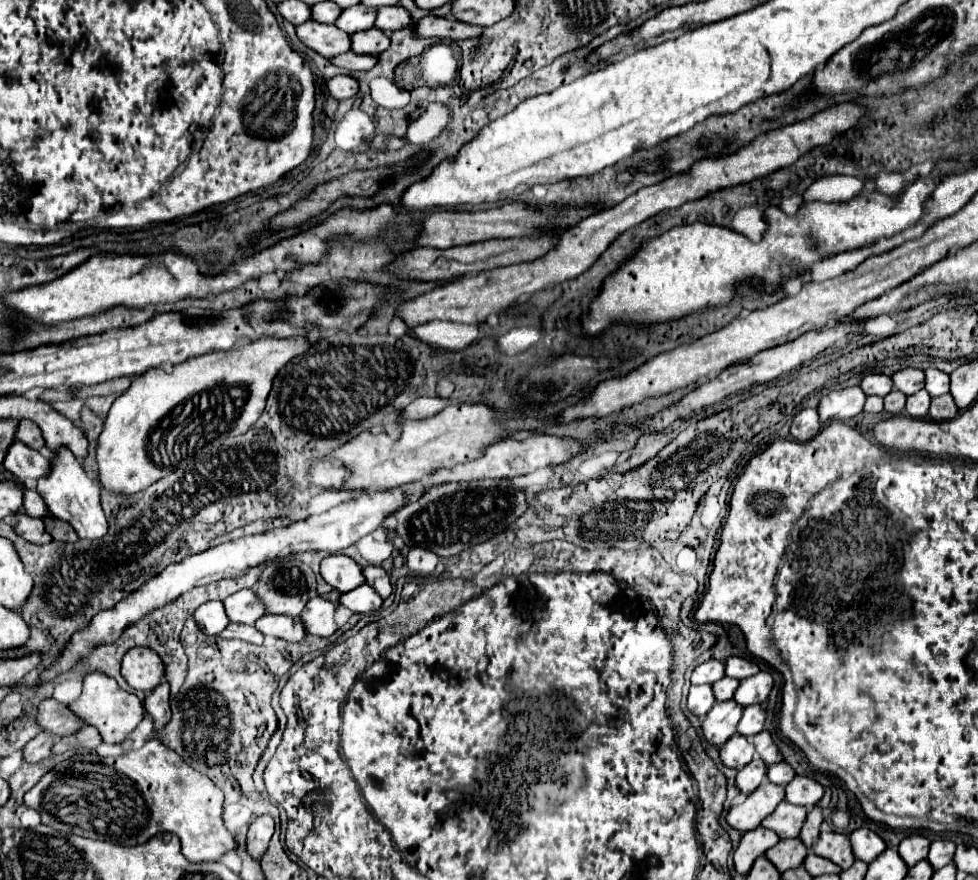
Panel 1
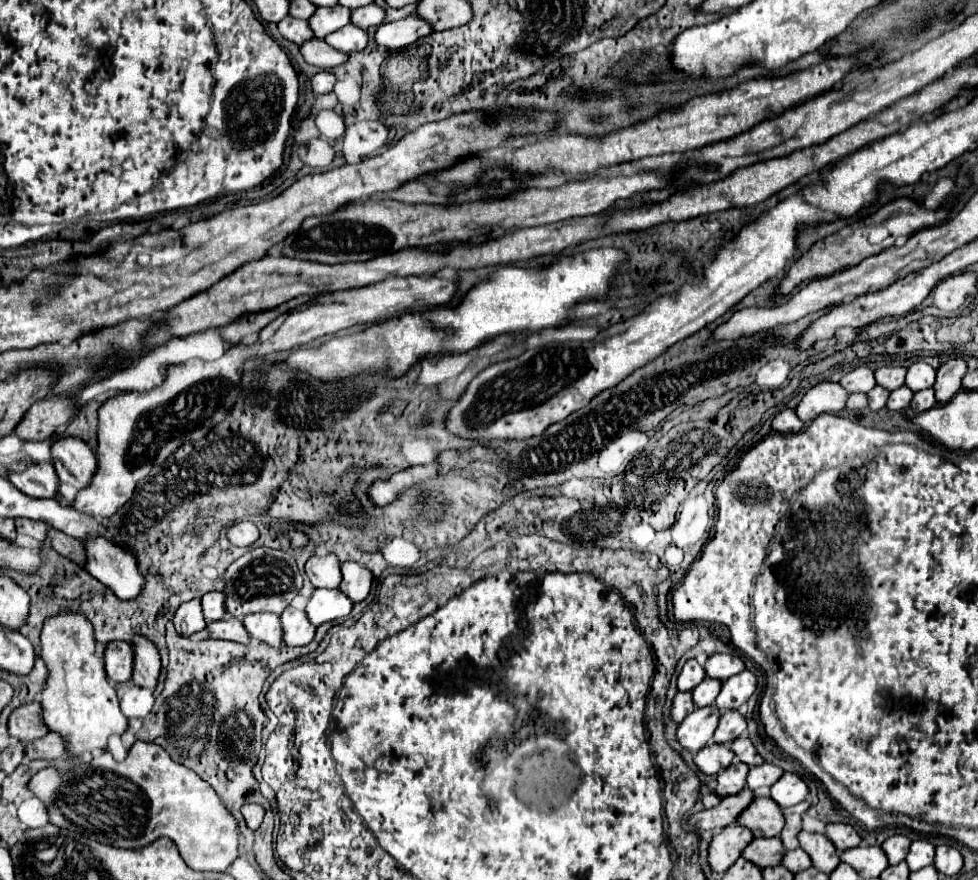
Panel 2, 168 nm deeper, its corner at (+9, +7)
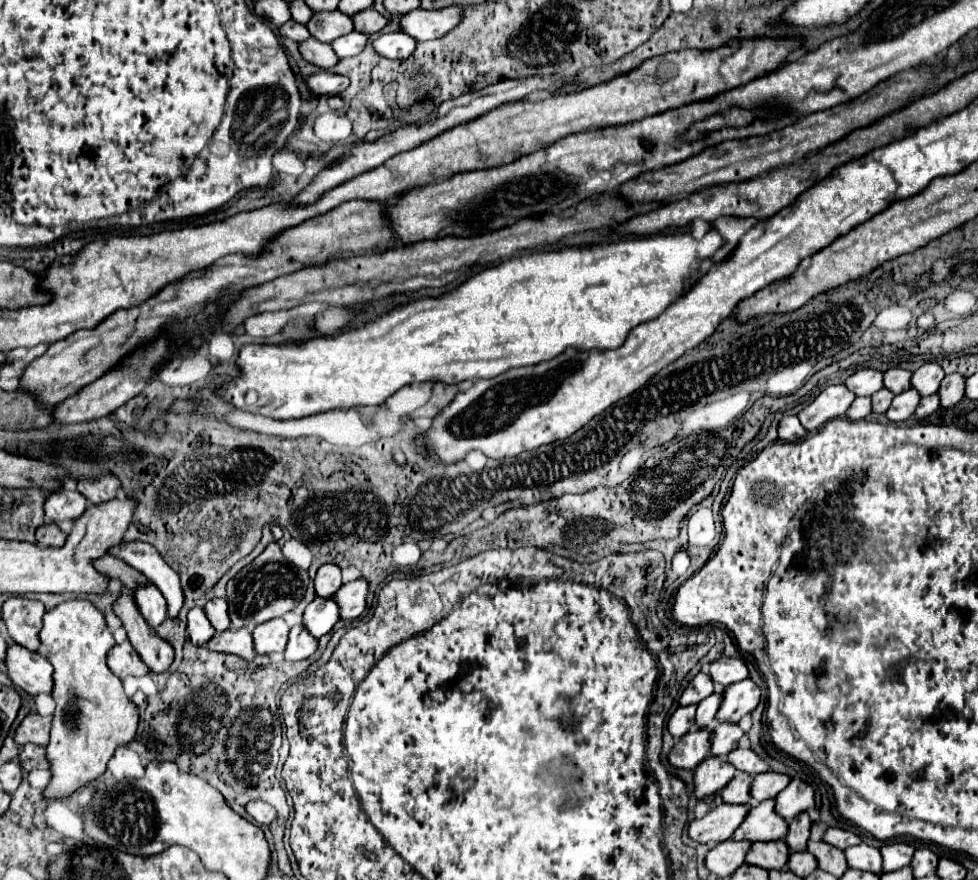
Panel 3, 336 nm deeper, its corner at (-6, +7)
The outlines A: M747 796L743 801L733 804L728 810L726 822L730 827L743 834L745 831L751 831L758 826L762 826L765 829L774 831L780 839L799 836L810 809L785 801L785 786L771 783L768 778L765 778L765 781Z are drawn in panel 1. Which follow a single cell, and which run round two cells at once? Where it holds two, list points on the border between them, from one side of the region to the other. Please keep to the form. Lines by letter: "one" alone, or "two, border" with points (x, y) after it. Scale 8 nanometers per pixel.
A: two, border (784, 800), (771, 813), (760, 825)

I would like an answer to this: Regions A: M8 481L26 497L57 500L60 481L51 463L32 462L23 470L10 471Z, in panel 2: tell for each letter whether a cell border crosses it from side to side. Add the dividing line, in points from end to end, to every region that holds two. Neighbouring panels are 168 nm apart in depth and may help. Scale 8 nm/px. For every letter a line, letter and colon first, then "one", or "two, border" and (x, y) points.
A: one

